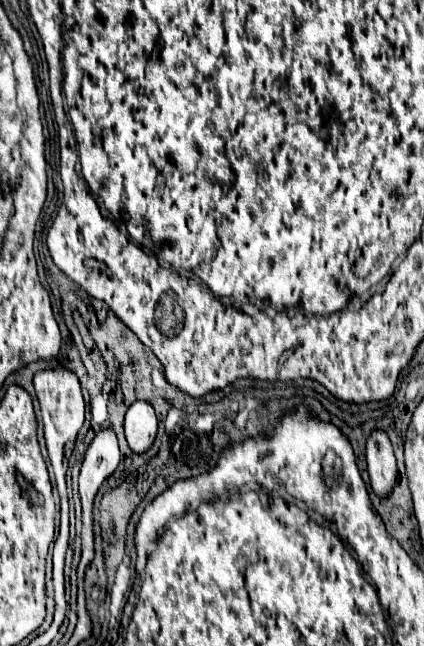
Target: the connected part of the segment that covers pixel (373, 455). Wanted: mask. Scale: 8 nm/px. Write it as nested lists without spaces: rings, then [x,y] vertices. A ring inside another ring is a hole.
[[[372,430],[366,442],[366,464],[372,488],[378,496],[386,496],[396,480],[396,458],[390,438],[384,430]]]

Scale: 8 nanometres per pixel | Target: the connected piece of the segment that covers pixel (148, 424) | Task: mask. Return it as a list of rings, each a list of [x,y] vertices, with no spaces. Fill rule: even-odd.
[[[136,400],[128,408],[124,420],[124,432],[132,452],[136,454],[146,452],[156,438],[156,430],[158,430],[158,418],[152,404]]]

